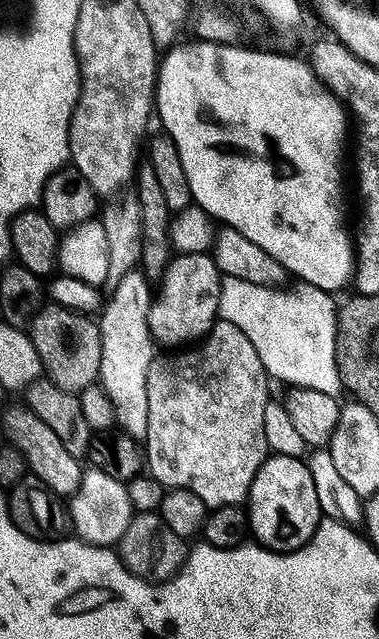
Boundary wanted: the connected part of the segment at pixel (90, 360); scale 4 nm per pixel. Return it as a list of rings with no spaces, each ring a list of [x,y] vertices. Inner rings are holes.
[[[49,303],[47,306],[41,307],[40,311],[32,317],[30,335],[34,350],[38,352],[38,358],[44,367],[43,375],[47,379],[53,380],[62,390],[79,394],[97,383],[100,375],[100,326],[91,315]]]

